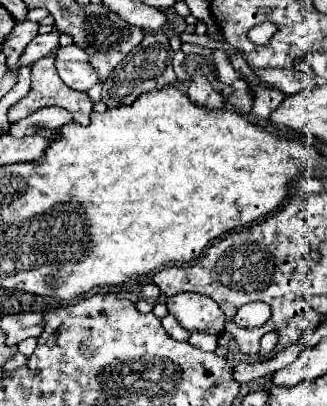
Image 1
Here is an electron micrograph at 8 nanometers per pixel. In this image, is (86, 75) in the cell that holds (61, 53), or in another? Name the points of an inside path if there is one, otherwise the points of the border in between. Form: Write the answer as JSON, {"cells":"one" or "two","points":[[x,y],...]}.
{"cells":"two","points":[[55,61],[89,62]]}

